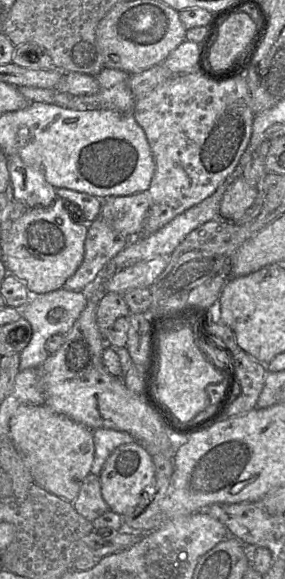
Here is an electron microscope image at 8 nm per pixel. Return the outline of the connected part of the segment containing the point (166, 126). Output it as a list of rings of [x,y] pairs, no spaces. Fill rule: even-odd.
[[[249,65],[229,77],[214,79],[195,67],[195,71],[178,74],[135,101],[133,116],[142,127],[150,145],[155,171],[148,194],[150,207],[138,236],[148,236],[190,207],[213,194],[236,169],[252,132],[254,112],[245,77]]]

